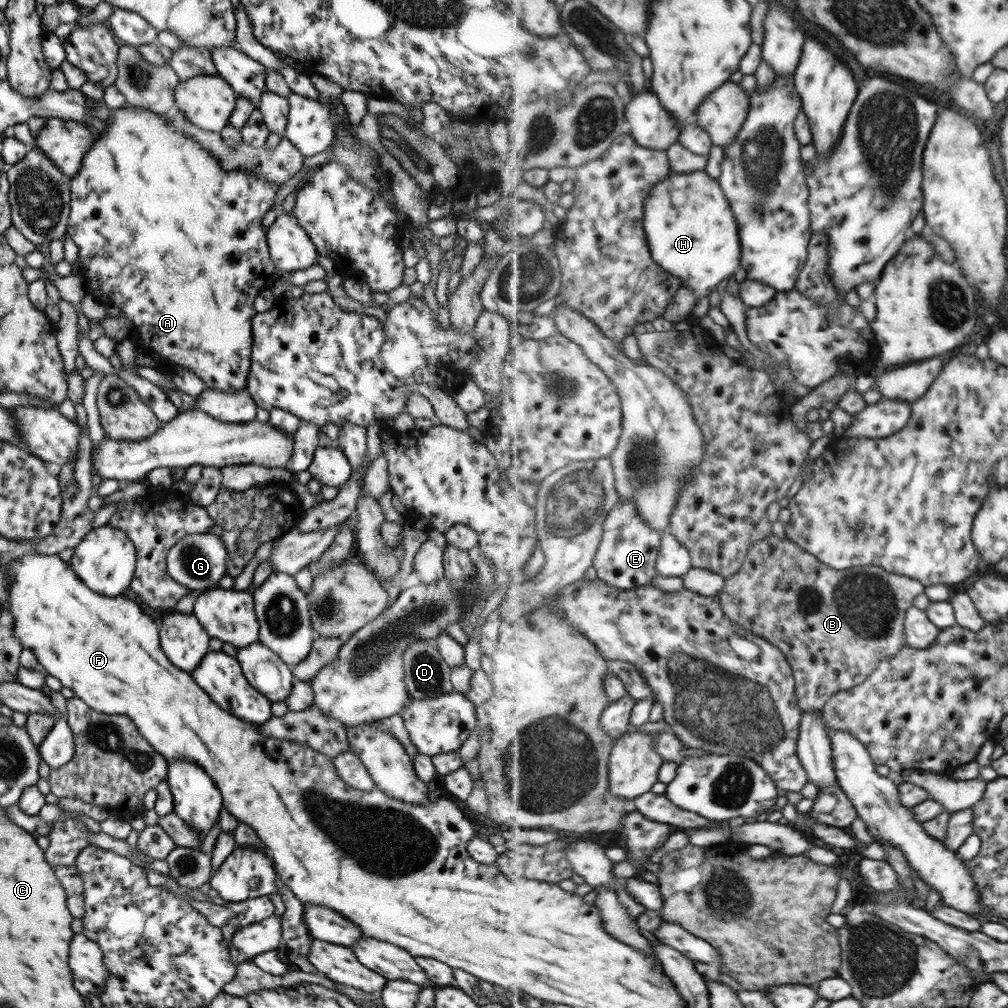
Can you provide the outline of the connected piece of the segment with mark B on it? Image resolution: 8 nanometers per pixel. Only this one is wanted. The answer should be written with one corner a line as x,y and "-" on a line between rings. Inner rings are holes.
771,533
767,538
755,542
739,572
734,574
733,577
726,579
725,589
720,596
723,602
724,614
731,619
731,622
742,626
745,630
751,631
752,634
766,638
771,644
779,647
779,650
786,654
786,658
794,669
794,677
797,682
798,705
802,710
820,712
827,704
827,701
839,691
849,690
862,685
878,668
880,660
891,658
892,655
899,654
902,648
908,646
906,633
907,611
914,607
915,598
924,593
926,593
926,587
919,579
896,575
875,565
854,566
845,570
837,570
835,567
830,567
828,564
821,562
811,553
802,550
798,543
793,542
788,537
779,538
779,536

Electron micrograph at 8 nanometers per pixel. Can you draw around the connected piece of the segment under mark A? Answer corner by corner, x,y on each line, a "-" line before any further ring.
125,104
123,107
111,111
111,116
109,120
105,122
104,132
99,133
94,141
91,143
90,149
85,152
82,156
82,161
79,170
71,177
69,190
69,212
67,217
67,226
65,229
66,235
73,240
77,249
79,249
78,260
80,261
80,268
82,269
81,274
83,275
83,288
89,296
93,296
97,302
105,304
106,306
117,306
121,311
121,314
129,320
131,323
131,328
126,334
125,338
132,342
136,349
143,349
145,352
155,352
159,354
160,358
165,359
173,366
177,366
180,369
189,370
193,372
195,376
201,379
201,382
206,385
206,388
212,388
213,390
220,390
221,392
236,392
236,390
242,390
246,383
247,373
250,369
250,352
252,347
252,330
250,327
250,320
256,313
253,310
253,298
257,296
257,293
264,288
270,288
277,278
274,274
274,268
269,259
269,253
267,253
267,243
265,240
264,227
261,227
260,220
261,217
267,212
267,210
274,207
273,198
277,194
277,185
272,185
267,181
264,181
261,177
258,177
253,171
242,171
239,169
229,169
228,171
223,170
222,166
218,163
217,159
211,153
208,153
193,137
186,135
181,129
178,129
175,125
167,124
165,118
161,118
161,115
153,114
149,110
141,110
141,108
135,108
133,106
128,106

